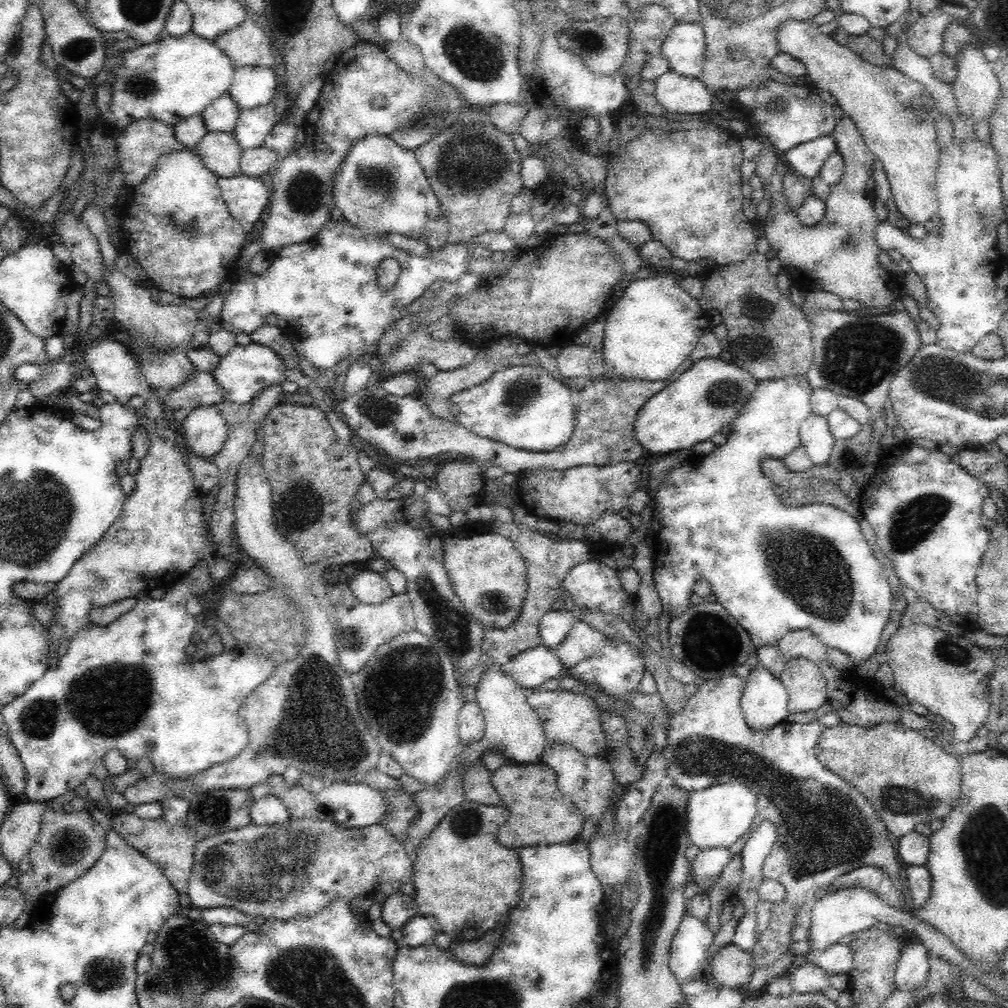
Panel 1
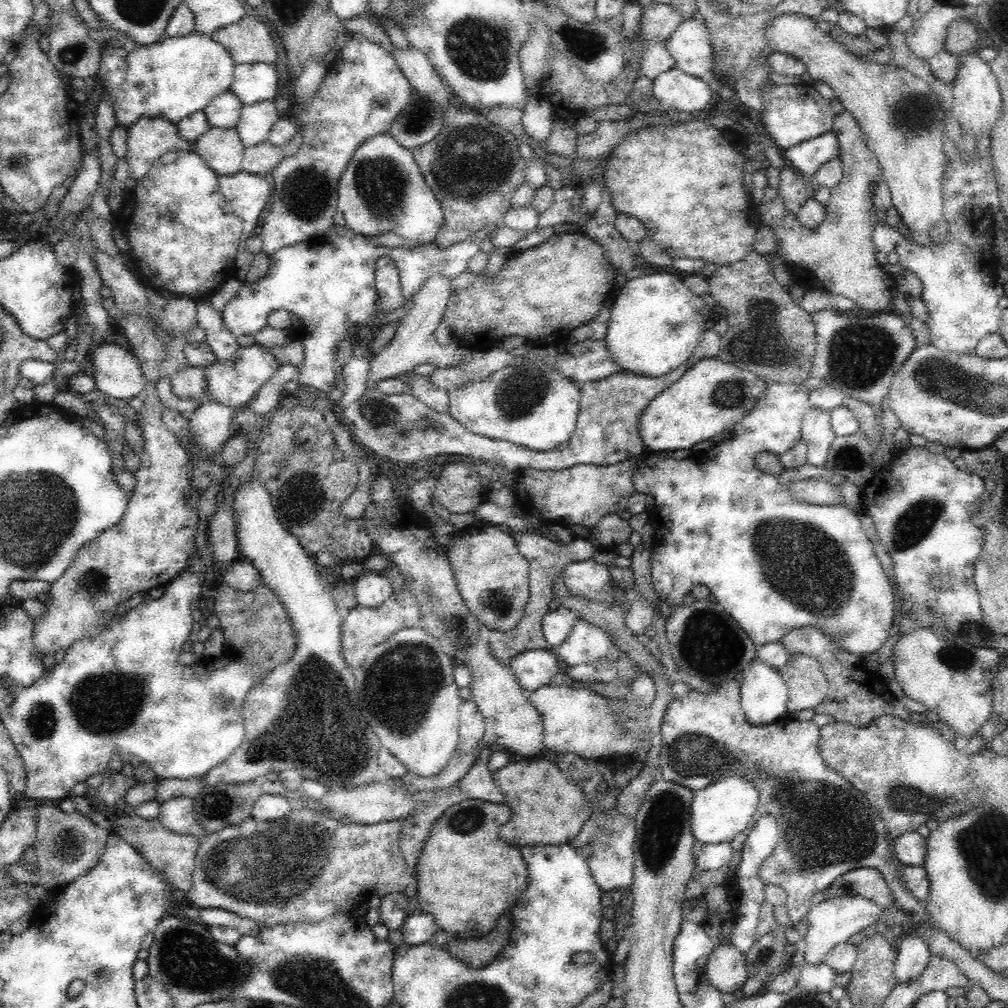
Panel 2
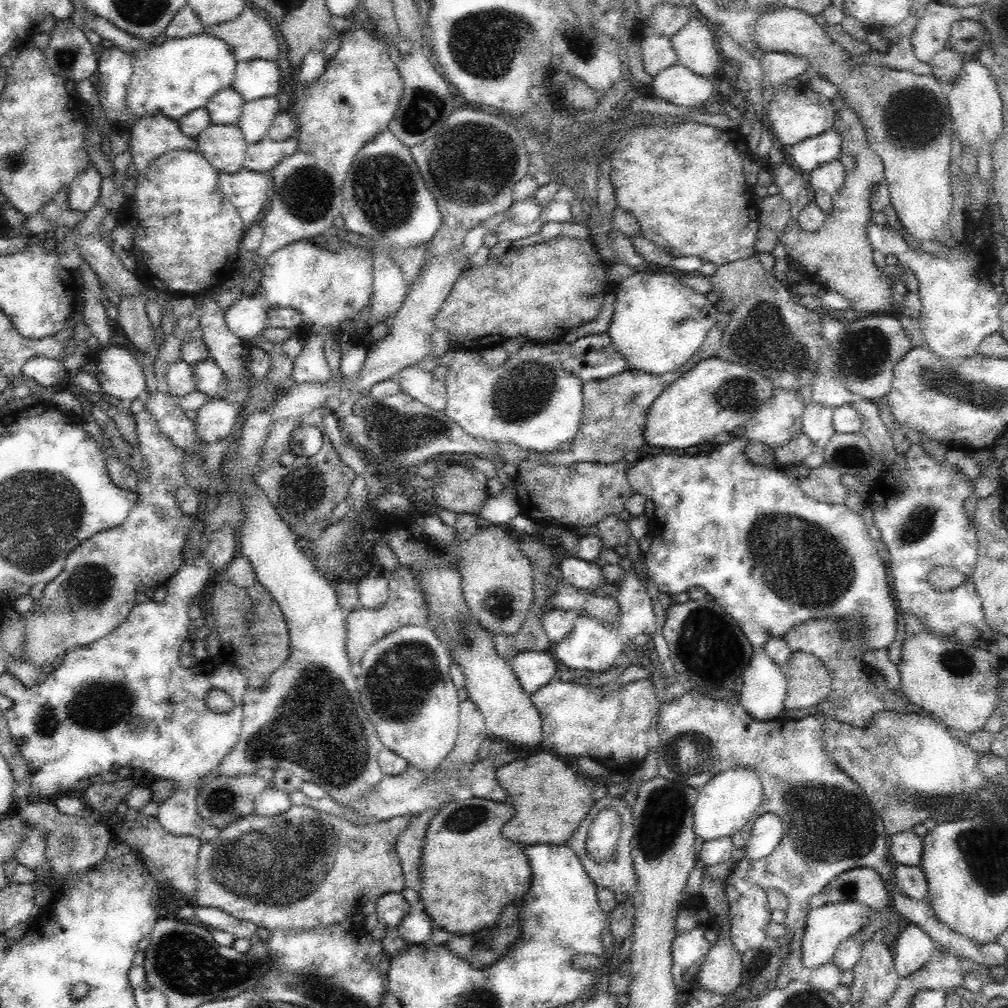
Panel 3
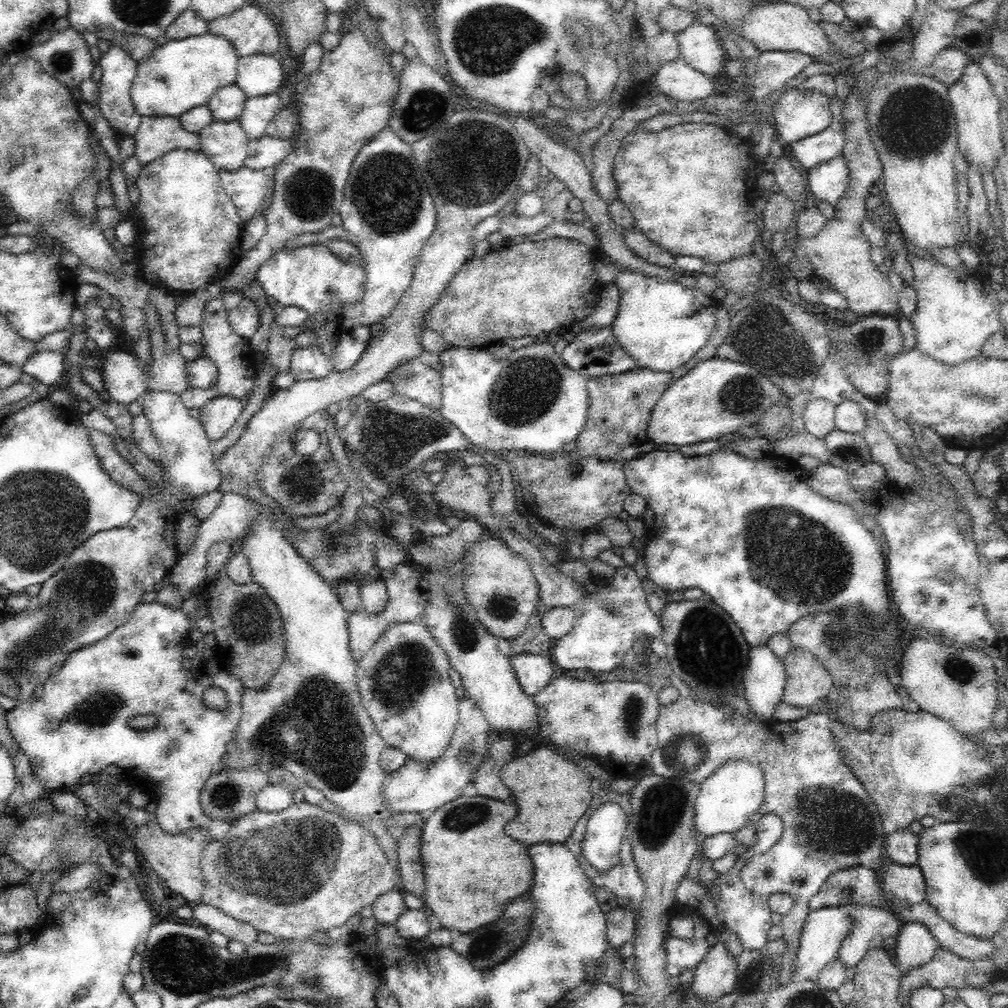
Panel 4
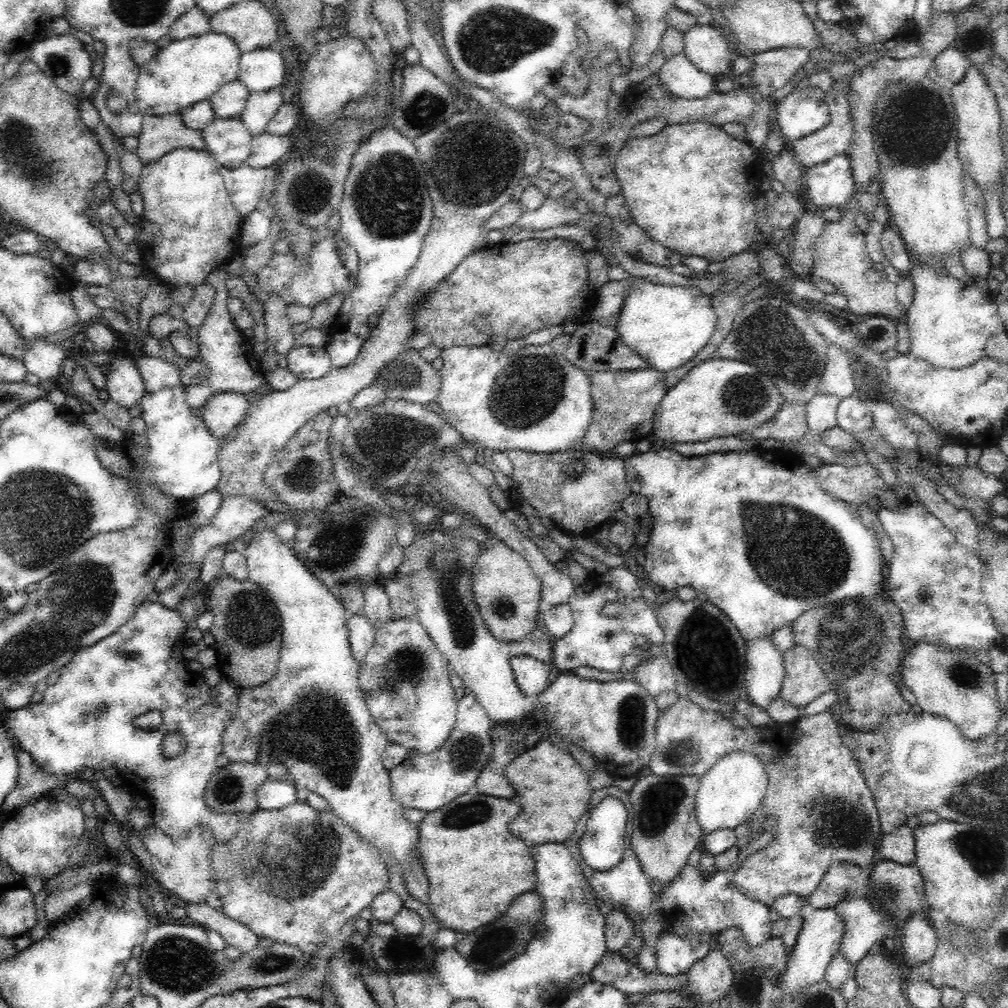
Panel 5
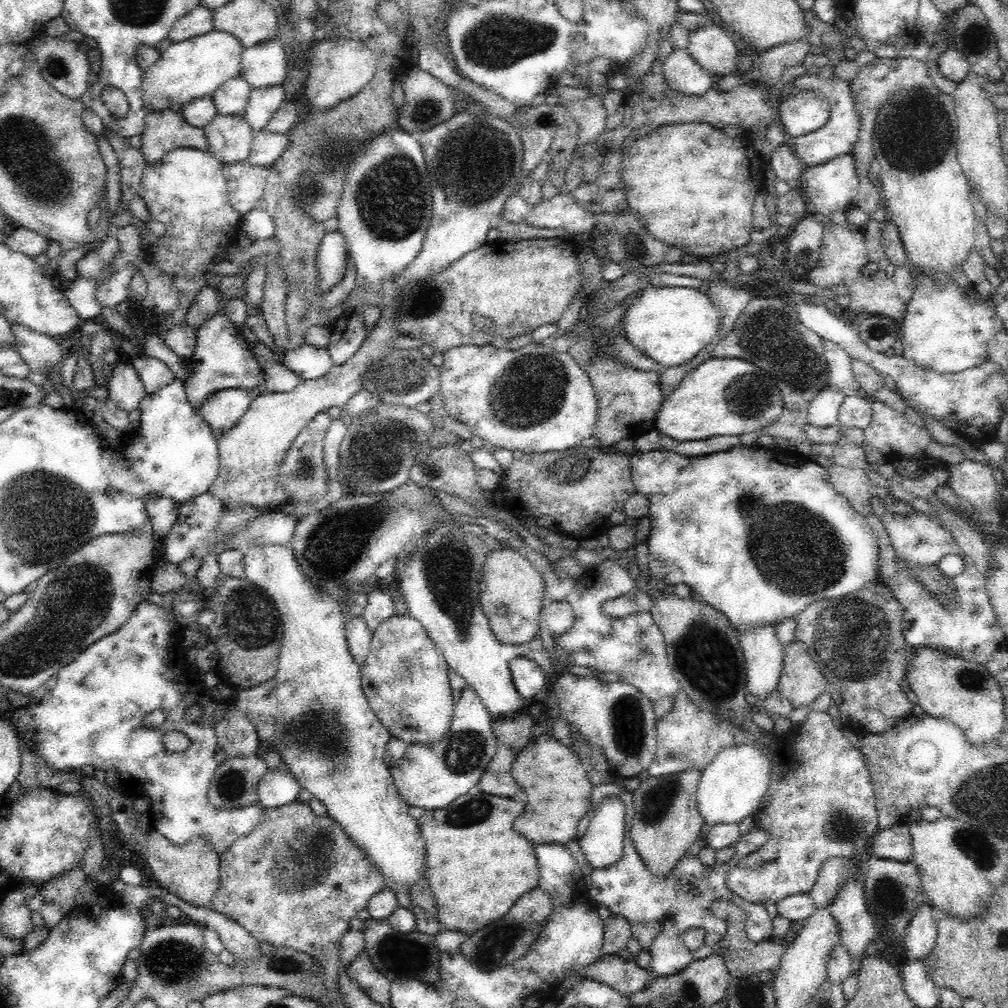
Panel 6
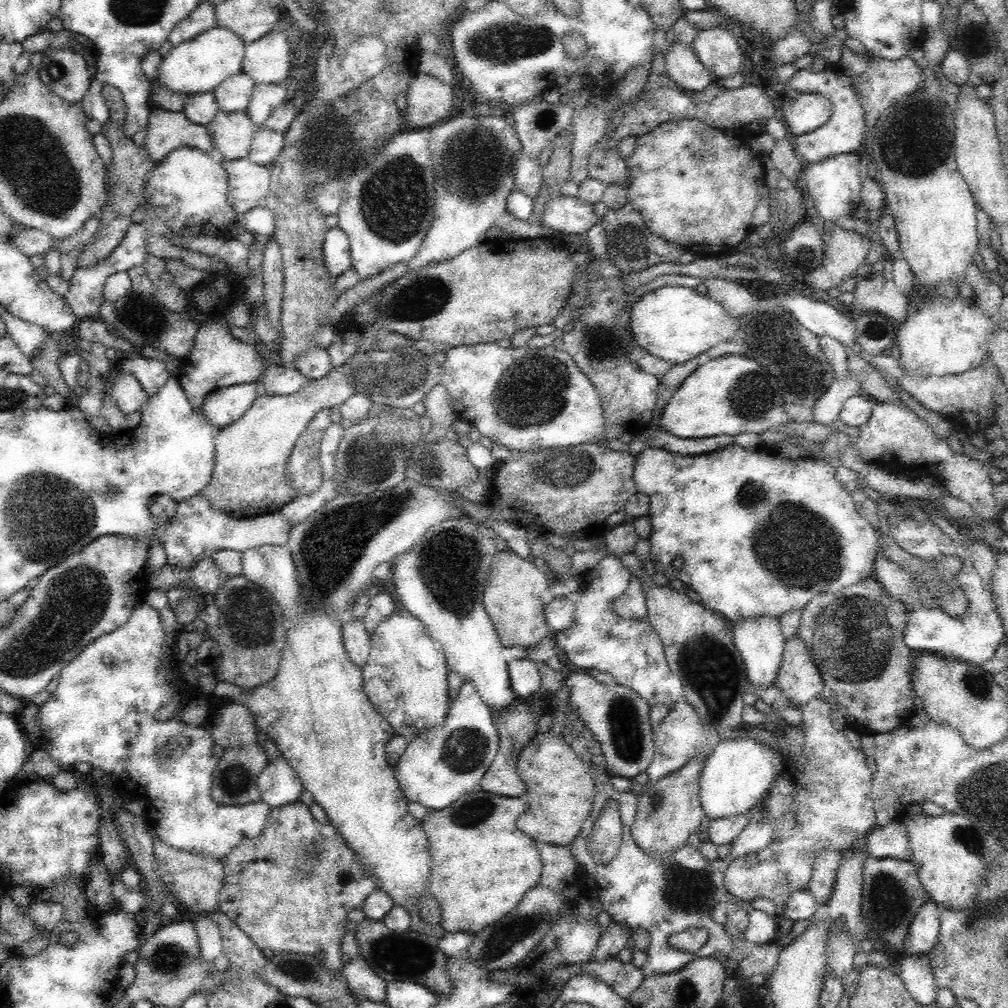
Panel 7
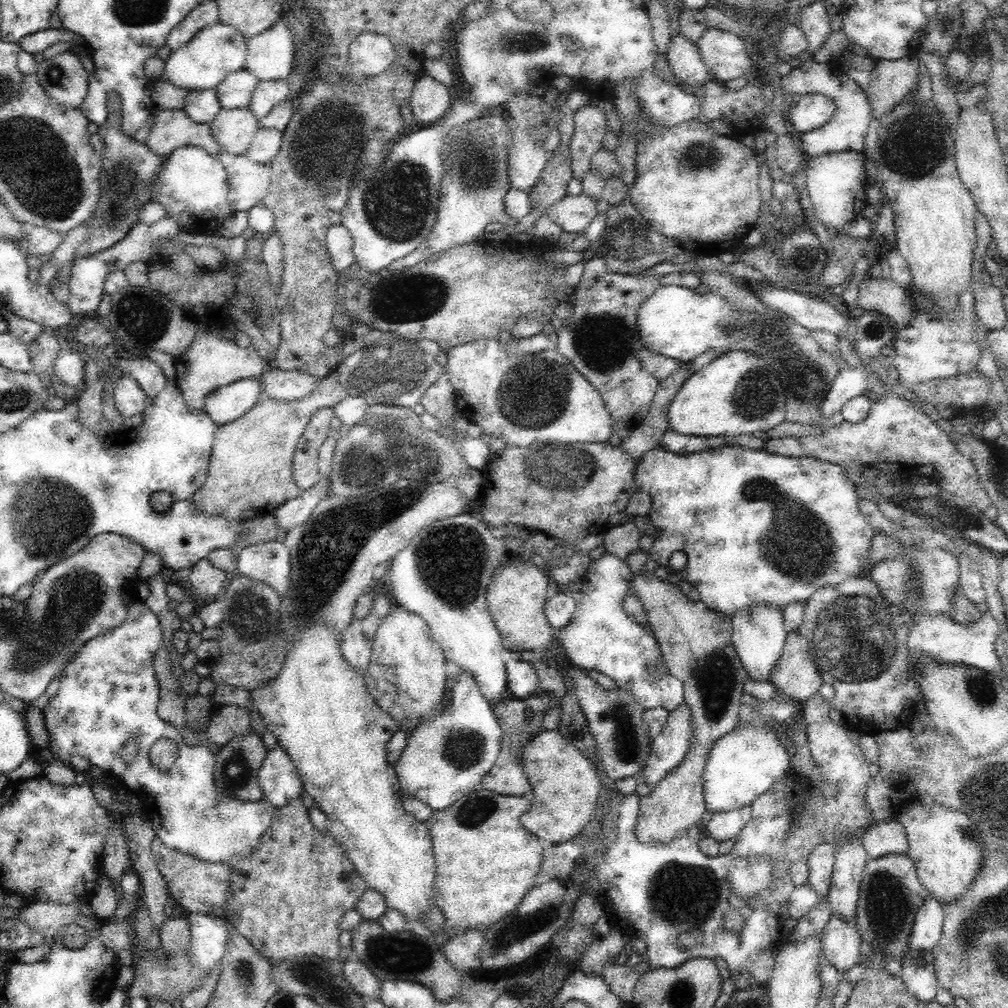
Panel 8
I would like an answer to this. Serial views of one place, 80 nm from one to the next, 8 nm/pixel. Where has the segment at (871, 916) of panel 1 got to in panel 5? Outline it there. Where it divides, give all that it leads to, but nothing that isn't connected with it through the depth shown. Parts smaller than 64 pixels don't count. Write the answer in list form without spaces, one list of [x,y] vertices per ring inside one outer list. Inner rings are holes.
[[[807,905],[801,915],[804,917],[803,927],[777,984],[783,994],[792,994],[808,984],[816,984],[825,980],[825,969],[830,965],[832,957],[839,951],[845,931],[843,916],[836,911],[836,908],[816,909]]]

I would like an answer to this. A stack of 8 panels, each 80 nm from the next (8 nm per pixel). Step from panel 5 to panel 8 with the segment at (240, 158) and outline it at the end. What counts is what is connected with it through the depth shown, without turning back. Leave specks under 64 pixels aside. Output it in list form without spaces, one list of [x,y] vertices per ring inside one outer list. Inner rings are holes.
[[[249,107],[221,108],[214,120],[208,123],[212,136],[220,144],[221,151],[232,156],[245,155],[259,129],[259,120]]]

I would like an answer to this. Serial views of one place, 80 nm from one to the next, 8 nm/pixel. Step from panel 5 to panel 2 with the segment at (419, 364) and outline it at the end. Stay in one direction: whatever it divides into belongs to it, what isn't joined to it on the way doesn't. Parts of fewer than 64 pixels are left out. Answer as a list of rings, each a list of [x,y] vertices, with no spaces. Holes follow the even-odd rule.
[[[413,372],[408,373],[407,376],[409,376],[408,391],[411,396],[421,400],[426,406],[437,412],[449,413],[449,394],[435,386],[429,376],[420,376]]]

